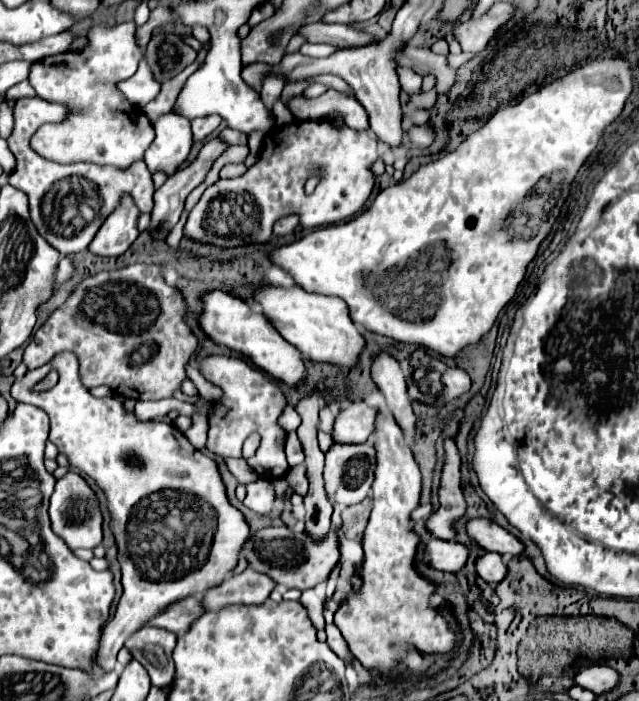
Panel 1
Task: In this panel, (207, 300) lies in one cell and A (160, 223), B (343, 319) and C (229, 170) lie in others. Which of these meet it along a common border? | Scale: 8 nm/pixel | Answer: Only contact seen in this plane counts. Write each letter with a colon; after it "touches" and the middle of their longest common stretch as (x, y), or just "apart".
A: apart
B: touches (282, 336)
C: apart

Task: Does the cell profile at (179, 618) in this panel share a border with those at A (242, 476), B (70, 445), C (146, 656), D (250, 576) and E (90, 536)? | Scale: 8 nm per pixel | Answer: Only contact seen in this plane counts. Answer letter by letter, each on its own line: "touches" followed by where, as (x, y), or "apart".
A: apart
B: touches (169, 605)
C: touches (162, 627)
D: touches (202, 604)
E: apart

